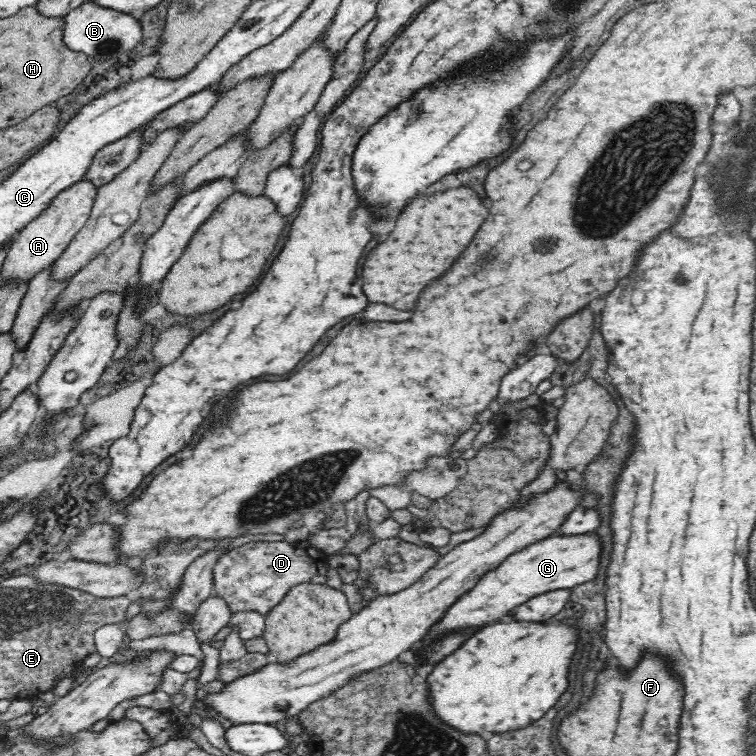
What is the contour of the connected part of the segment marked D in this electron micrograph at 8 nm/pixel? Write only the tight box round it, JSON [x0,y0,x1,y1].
[213,541,331,616]

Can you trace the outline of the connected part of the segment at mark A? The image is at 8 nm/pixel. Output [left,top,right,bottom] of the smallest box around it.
[3,176,98,284]

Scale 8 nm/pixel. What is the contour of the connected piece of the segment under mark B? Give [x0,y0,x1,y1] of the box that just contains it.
[64,1,142,60]

